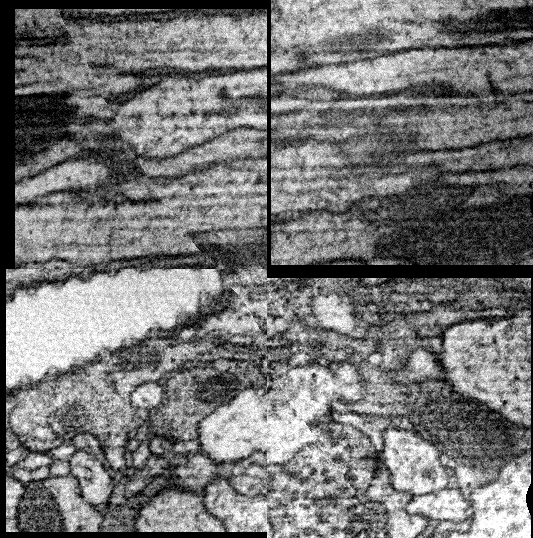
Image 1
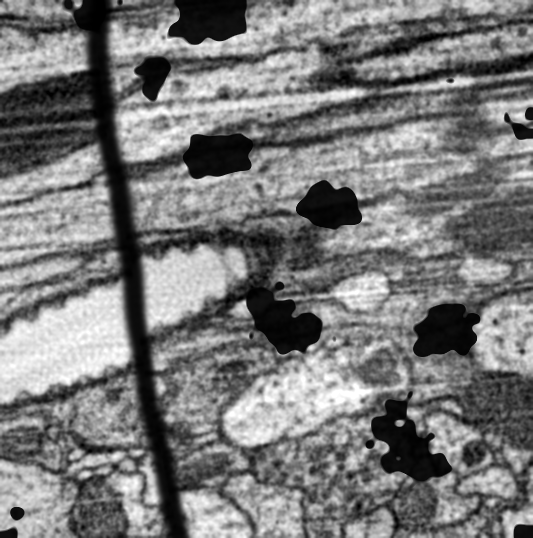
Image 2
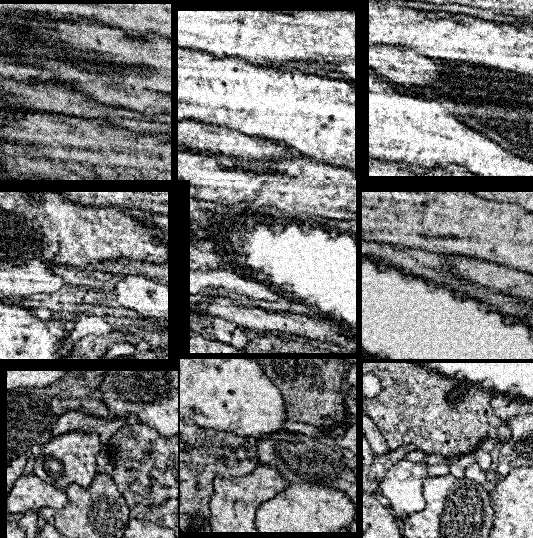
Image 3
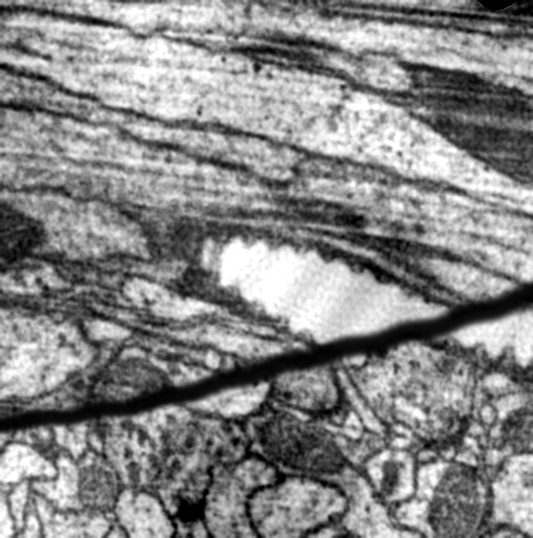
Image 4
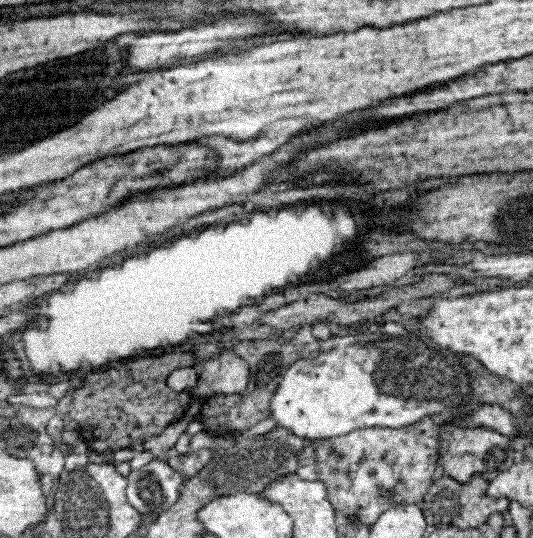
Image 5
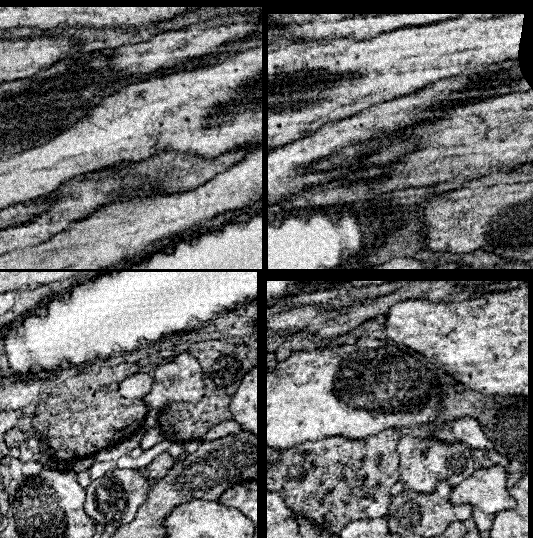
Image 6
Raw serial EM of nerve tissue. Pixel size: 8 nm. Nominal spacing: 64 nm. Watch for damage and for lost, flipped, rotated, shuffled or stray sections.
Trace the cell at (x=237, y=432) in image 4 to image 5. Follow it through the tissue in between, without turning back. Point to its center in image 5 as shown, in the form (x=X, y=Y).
(x=370, y=470)

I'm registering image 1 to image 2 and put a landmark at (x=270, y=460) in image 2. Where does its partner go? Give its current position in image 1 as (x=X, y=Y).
(x=252, y=472)

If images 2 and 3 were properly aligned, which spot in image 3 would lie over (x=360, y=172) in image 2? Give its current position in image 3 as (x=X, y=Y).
(x=153, y=174)

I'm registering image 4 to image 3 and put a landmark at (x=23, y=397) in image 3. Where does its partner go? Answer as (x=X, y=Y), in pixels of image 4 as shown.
(x=22, y=406)

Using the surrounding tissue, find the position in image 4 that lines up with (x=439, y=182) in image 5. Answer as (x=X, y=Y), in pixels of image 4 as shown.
(x=84, y=194)

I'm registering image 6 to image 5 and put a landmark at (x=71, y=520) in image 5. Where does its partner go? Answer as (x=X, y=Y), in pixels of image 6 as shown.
(x=31, y=533)

